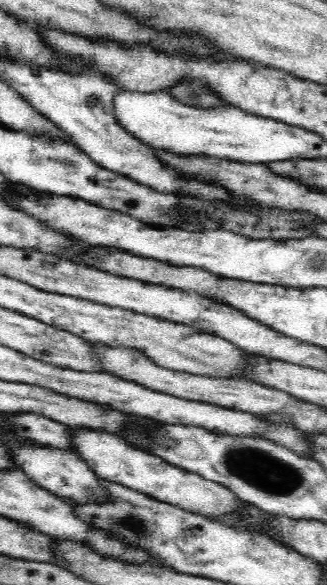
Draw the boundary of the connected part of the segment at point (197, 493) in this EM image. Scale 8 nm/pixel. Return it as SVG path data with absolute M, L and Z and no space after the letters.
M75 428L72 433L73 446L78 456L88 464L101 480L121 484L133 491L141 492L154 500L173 504L187 512L193 512L209 518L213 522L238 529L241 522L246 522L247 503L220 483L203 479L201 475L180 467L172 466L164 459L138 447L133 447L121 436L109 433Z

